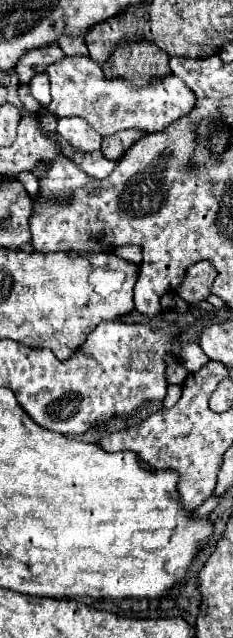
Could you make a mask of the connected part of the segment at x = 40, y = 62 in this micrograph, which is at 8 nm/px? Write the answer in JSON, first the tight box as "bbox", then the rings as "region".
{"bbox":[16,43,62,85],"region":[[[56,43],[38,47],[38,49],[30,49],[26,55],[22,55],[22,59],[18,59],[16,65],[16,73],[18,73],[18,83],[26,85],[34,75],[44,73],[46,65],[62,59],[62,49]]]}

